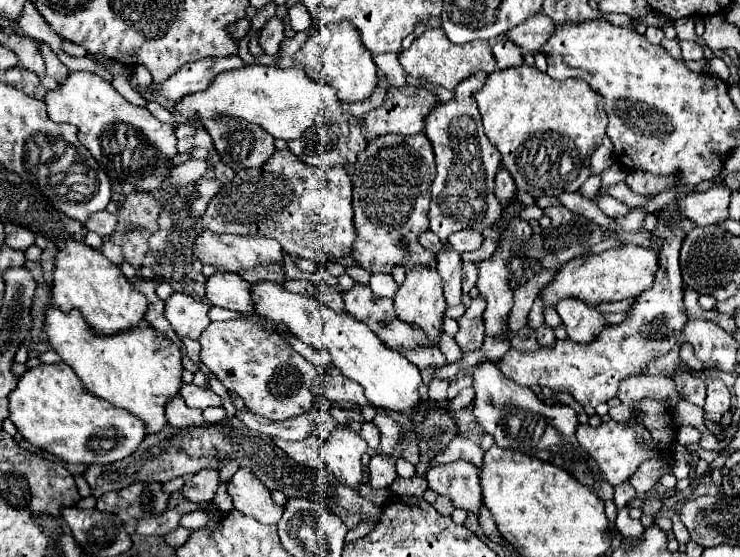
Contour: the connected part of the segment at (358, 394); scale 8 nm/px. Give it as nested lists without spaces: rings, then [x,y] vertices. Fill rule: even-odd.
[[[323,368],[323,392],[327,392],[327,400],[331,402],[355,402],[362,409],[362,415],[367,422],[373,420],[377,410],[363,394],[363,388],[353,380],[347,380],[337,368]]]

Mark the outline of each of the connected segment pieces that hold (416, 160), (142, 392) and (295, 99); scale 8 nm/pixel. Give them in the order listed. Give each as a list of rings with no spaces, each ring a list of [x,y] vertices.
[[[423,132],[413,136],[401,134],[385,134],[375,136],[367,142],[367,148],[357,156],[355,172],[351,176],[353,182],[353,210],[355,210],[355,228],[357,240],[353,244],[353,258],[359,262],[361,268],[367,272],[391,272],[393,264],[403,264],[409,272],[415,264],[435,266],[435,254],[427,252],[419,244],[419,234],[429,228],[427,208],[431,202],[431,180],[435,178],[435,158],[431,142]]]
[[[49,304],[45,310],[43,334],[51,348],[73,368],[91,394],[145,420],[149,434],[159,432],[167,424],[165,402],[179,394],[183,366],[179,346],[163,332],[157,332],[151,326],[135,326],[125,332],[99,336],[87,326],[79,310],[61,312],[55,304]]]
[[[253,64],[239,70],[223,72],[215,76],[207,90],[183,96],[175,104],[175,112],[185,120],[191,120],[191,124],[199,124],[201,118],[219,120],[219,116],[231,116],[257,124],[273,138],[283,140],[299,138],[309,126],[317,122],[337,122],[343,134],[347,134],[345,106],[337,100],[335,88],[311,80],[301,68],[281,70],[277,66]]]

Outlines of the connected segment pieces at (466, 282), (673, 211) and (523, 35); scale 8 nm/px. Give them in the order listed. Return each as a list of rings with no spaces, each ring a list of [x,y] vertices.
[[[469,262],[469,264],[463,264],[463,292],[471,292],[471,288],[475,288],[475,282],[477,282],[477,268],[475,268],[475,262]]]
[[[667,204],[665,214],[659,216],[659,224],[655,228],[655,234],[661,236],[663,246],[659,252],[659,276],[655,284],[643,292],[627,312],[627,318],[621,324],[611,324],[601,330],[601,334],[589,342],[581,344],[571,338],[555,340],[553,346],[539,346],[533,352],[521,352],[517,348],[511,348],[501,360],[499,368],[501,372],[525,386],[525,388],[549,388],[553,392],[567,392],[571,394],[581,406],[597,408],[599,404],[611,400],[617,396],[617,390],[623,380],[629,376],[641,376],[641,368],[667,354],[677,344],[677,334],[681,334],[685,322],[687,322],[687,308],[683,304],[683,278],[679,270],[679,248],[685,232],[679,232],[677,226],[669,226],[667,220],[681,216],[677,212],[677,204]]]
[[[535,14],[525,22],[521,22],[519,26],[511,28],[507,32],[507,38],[515,42],[519,48],[523,48],[523,52],[535,52],[543,48],[551,32],[553,32],[551,18],[545,14]]]

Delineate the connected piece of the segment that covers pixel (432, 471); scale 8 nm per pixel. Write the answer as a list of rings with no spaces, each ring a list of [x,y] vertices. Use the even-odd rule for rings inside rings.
[[[455,460],[449,464],[431,466],[427,472],[427,482],[437,494],[449,496],[457,508],[477,514],[481,506],[481,486],[479,470],[473,462]]]

